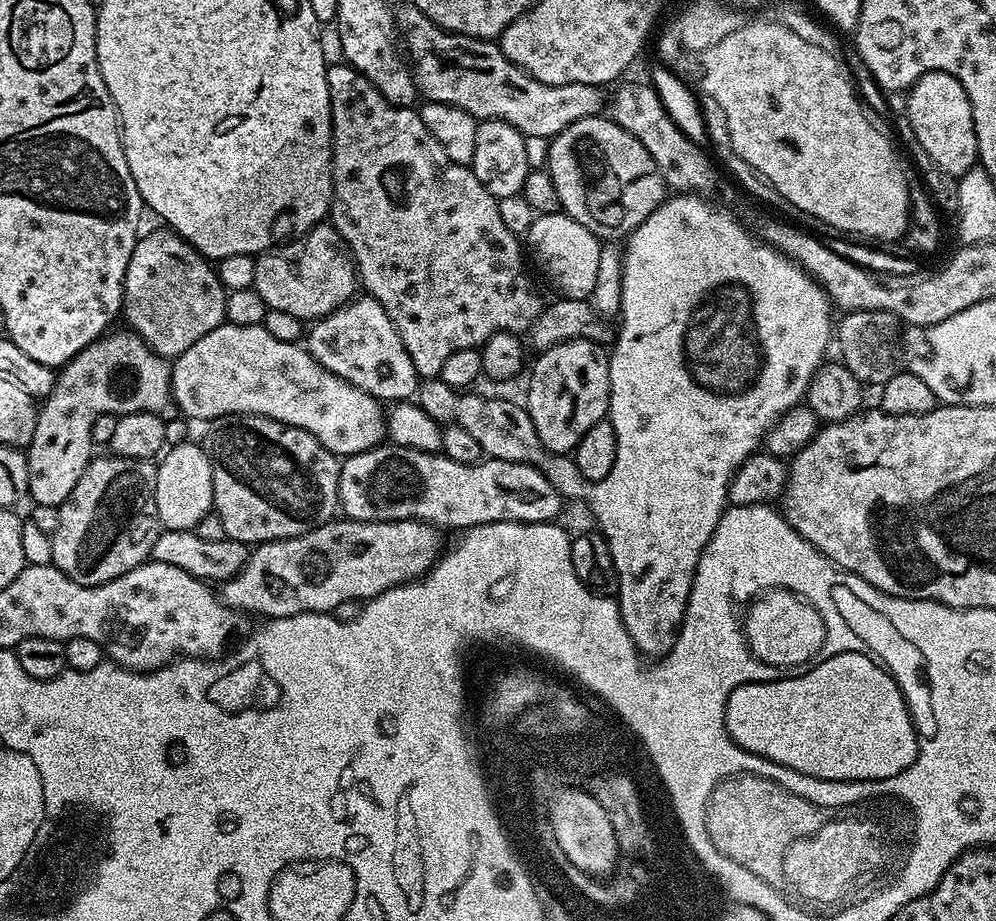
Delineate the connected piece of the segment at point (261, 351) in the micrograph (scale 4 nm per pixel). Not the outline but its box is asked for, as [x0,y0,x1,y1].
[172,323,386,458]

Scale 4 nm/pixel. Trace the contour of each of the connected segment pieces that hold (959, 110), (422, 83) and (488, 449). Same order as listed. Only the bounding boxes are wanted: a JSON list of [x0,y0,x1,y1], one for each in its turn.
[[906,72,980,178],[398,6,606,138],[418,378,554,473]]

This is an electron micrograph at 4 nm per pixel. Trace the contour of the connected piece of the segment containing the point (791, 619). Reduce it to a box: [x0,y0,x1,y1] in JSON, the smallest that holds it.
[744,589,825,670]

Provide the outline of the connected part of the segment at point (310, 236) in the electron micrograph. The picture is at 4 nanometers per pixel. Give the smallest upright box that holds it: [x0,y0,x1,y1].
[254,222,357,322]

